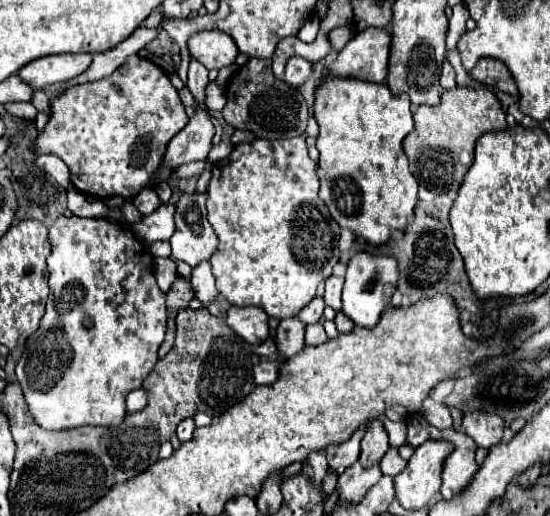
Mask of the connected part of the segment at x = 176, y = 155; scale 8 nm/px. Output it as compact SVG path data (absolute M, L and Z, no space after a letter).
M196 108L196 116L190 118L190 122L170 140L164 164L160 172L156 172L156 182L170 178L170 172L180 164L206 160L212 146L212 138L214 126L210 118L206 116L204 108Z

